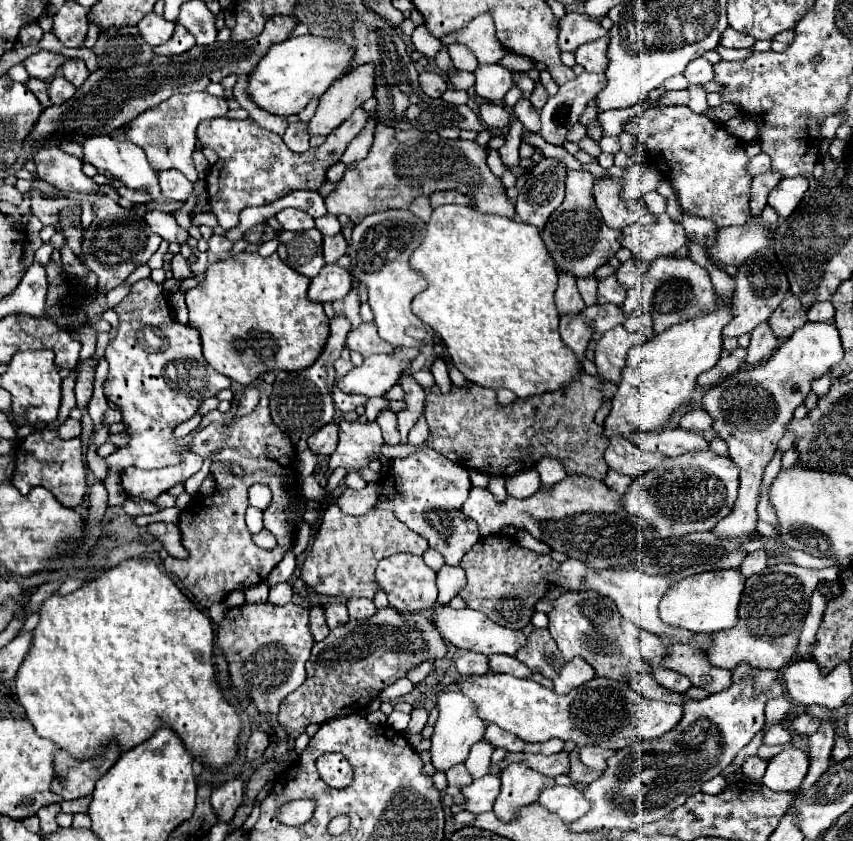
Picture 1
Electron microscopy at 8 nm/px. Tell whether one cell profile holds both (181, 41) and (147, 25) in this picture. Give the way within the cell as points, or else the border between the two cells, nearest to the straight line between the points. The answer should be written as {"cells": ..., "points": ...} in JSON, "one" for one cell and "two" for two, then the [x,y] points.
{"cells":"two","points":[[154,47],[160,46],[161,44],[165,44],[165,42],[168,42],[171,39],[171,36],[173,36],[174,34],[176,25]]}

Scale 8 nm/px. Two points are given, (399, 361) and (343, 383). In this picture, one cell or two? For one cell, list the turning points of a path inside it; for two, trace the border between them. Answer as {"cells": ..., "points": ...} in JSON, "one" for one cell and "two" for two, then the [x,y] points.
{"cells":"one","points":[[371,371]]}

